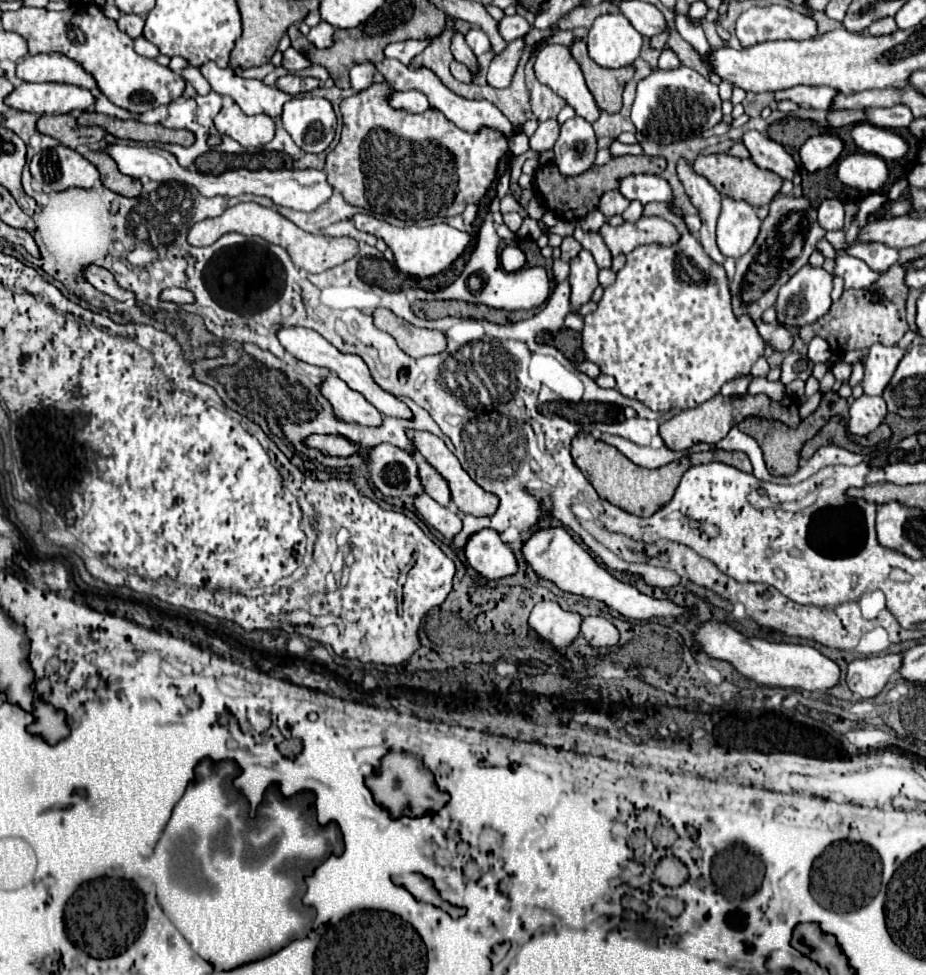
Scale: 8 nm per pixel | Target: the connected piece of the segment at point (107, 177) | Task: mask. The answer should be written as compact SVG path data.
M89 150L83 156L99 170L101 182L109 190L113 190L113 192L117 192L121 196L139 196L141 194L141 182L137 178L121 174L119 168L117 168L117 164L115 164L115 160L109 154Z

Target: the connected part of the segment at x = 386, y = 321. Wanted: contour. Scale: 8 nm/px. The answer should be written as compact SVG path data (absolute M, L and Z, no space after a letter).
M379 308L375 314L375 326L387 334L391 334L399 348L413 356L427 356L427 354L441 354L445 352L447 346L447 336L439 330L427 330L427 328L417 328L409 322L405 322L403 318L395 316L391 310L387 308Z

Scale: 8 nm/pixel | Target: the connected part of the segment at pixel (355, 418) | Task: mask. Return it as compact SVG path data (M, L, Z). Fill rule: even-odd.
M331 374L321 384L323 396L331 402L335 414L345 422L355 422L363 426L381 426L383 414L367 402L357 390L351 390L337 374Z

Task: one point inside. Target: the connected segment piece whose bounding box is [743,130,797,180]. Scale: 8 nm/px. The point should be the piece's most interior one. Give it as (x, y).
(767, 154)

